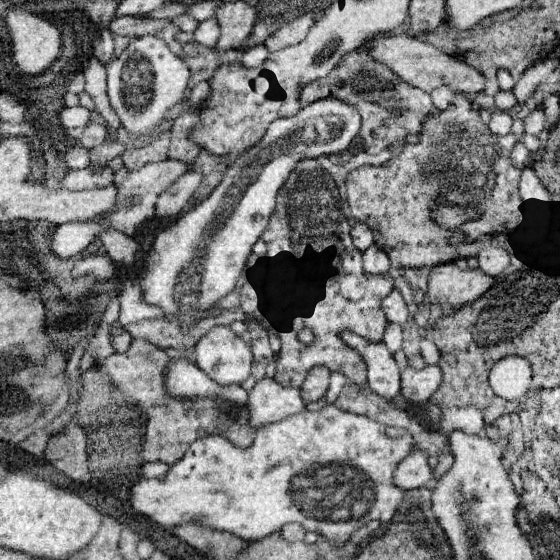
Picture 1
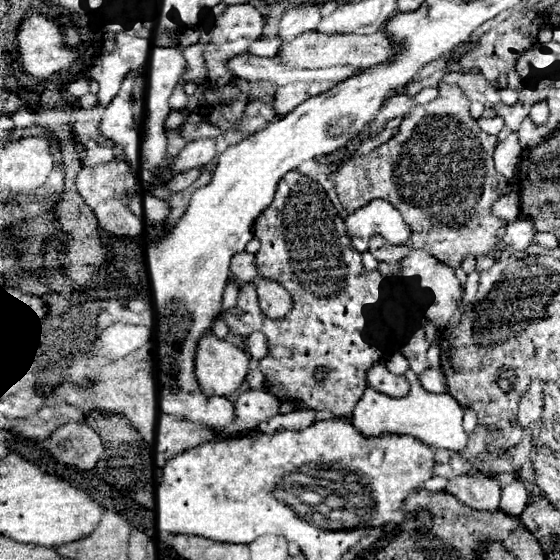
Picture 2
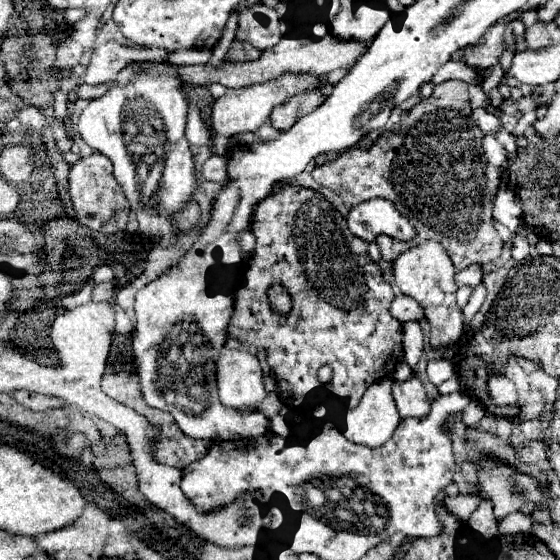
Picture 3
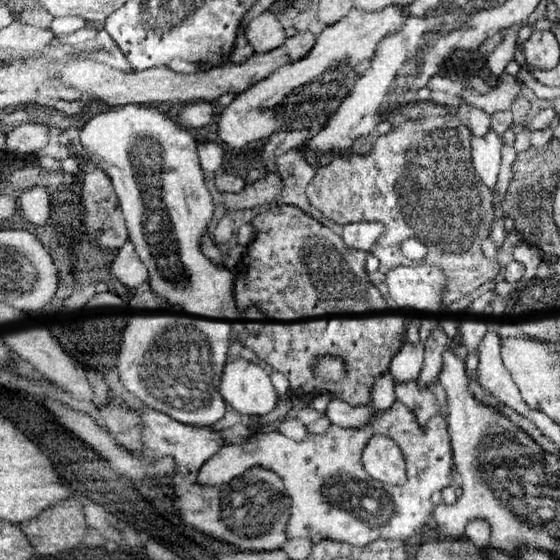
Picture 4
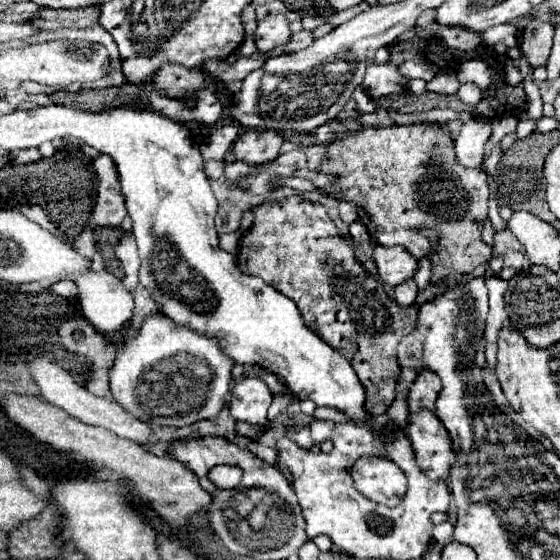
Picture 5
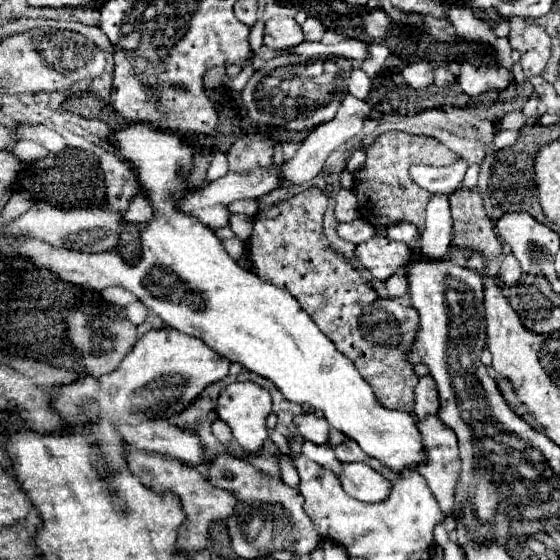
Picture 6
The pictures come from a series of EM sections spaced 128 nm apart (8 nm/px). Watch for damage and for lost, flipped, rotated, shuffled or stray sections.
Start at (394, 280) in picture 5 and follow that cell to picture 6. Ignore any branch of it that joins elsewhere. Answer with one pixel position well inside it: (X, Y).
(383, 257)

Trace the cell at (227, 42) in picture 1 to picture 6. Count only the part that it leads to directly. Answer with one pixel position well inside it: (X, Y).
(281, 33)

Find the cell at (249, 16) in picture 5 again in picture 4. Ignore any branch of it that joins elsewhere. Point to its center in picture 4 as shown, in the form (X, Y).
(241, 51)

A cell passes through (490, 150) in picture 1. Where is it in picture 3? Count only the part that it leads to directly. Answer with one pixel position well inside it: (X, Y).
(434, 172)

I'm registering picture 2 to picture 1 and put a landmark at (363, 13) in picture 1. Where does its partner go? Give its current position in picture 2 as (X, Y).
(359, 13)

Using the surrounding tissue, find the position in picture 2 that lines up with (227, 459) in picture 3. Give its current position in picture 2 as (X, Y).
(216, 459)

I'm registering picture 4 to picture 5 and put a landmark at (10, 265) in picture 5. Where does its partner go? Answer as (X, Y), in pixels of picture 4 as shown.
(12, 288)

